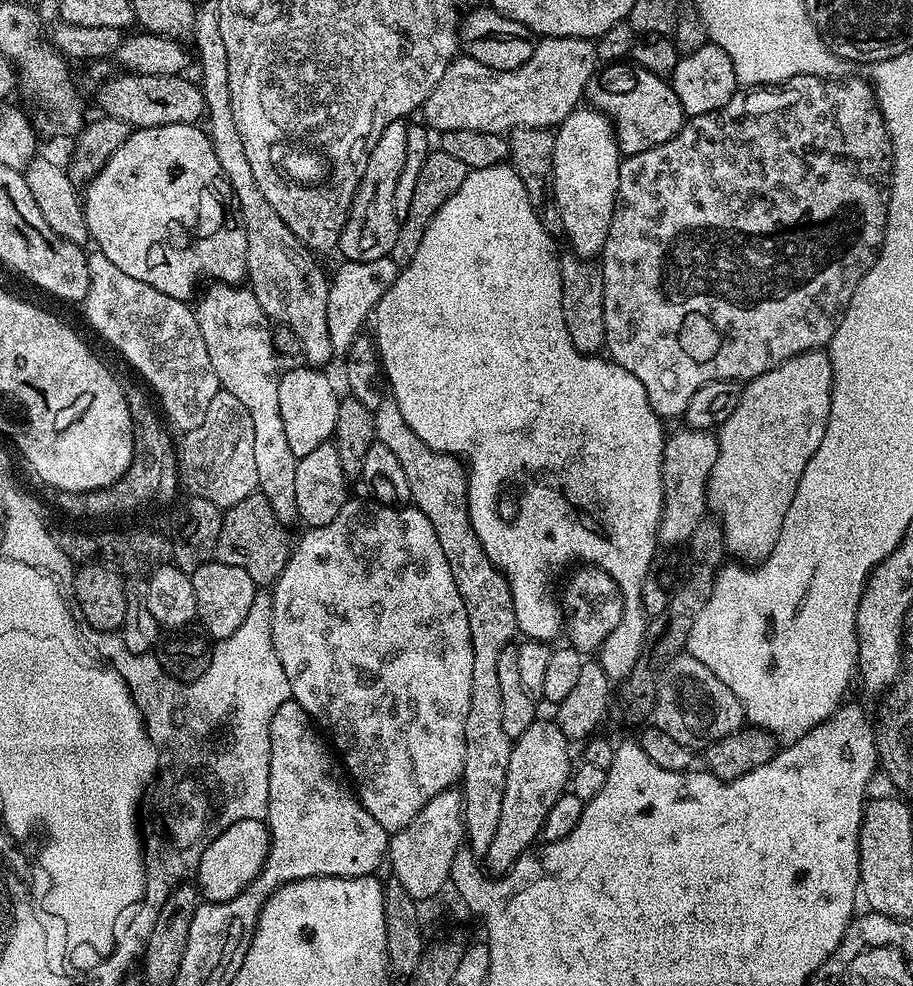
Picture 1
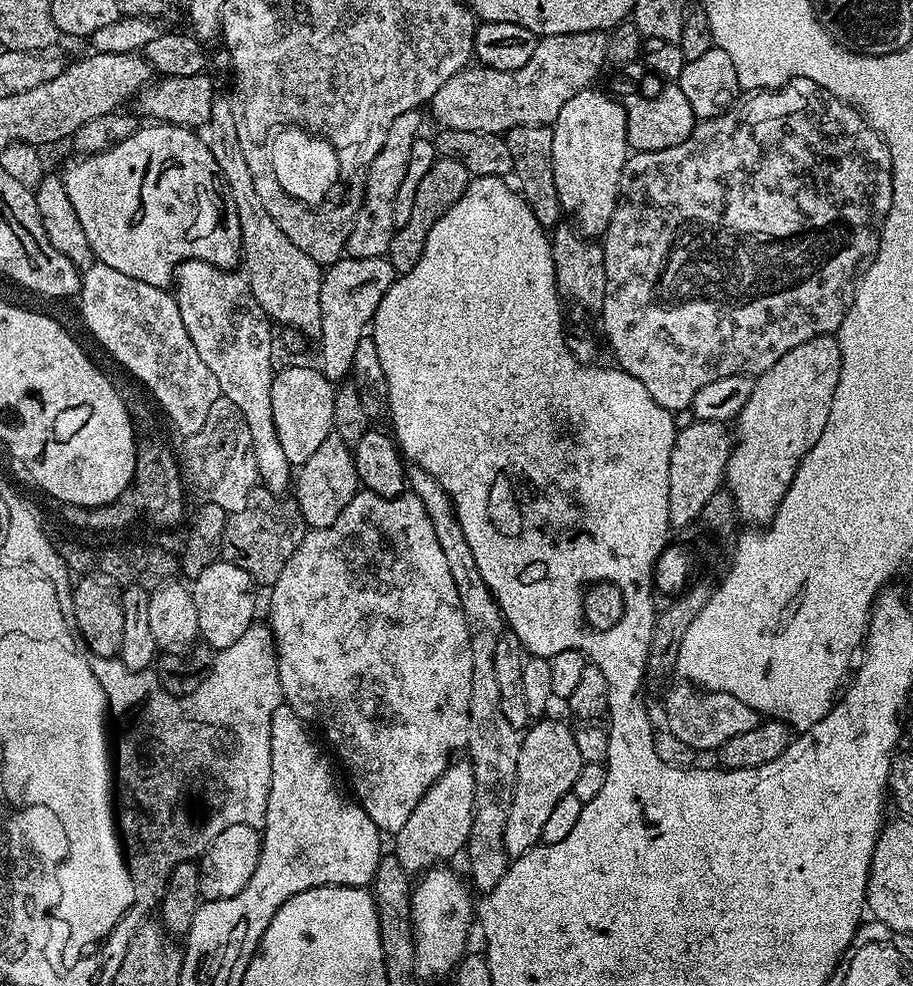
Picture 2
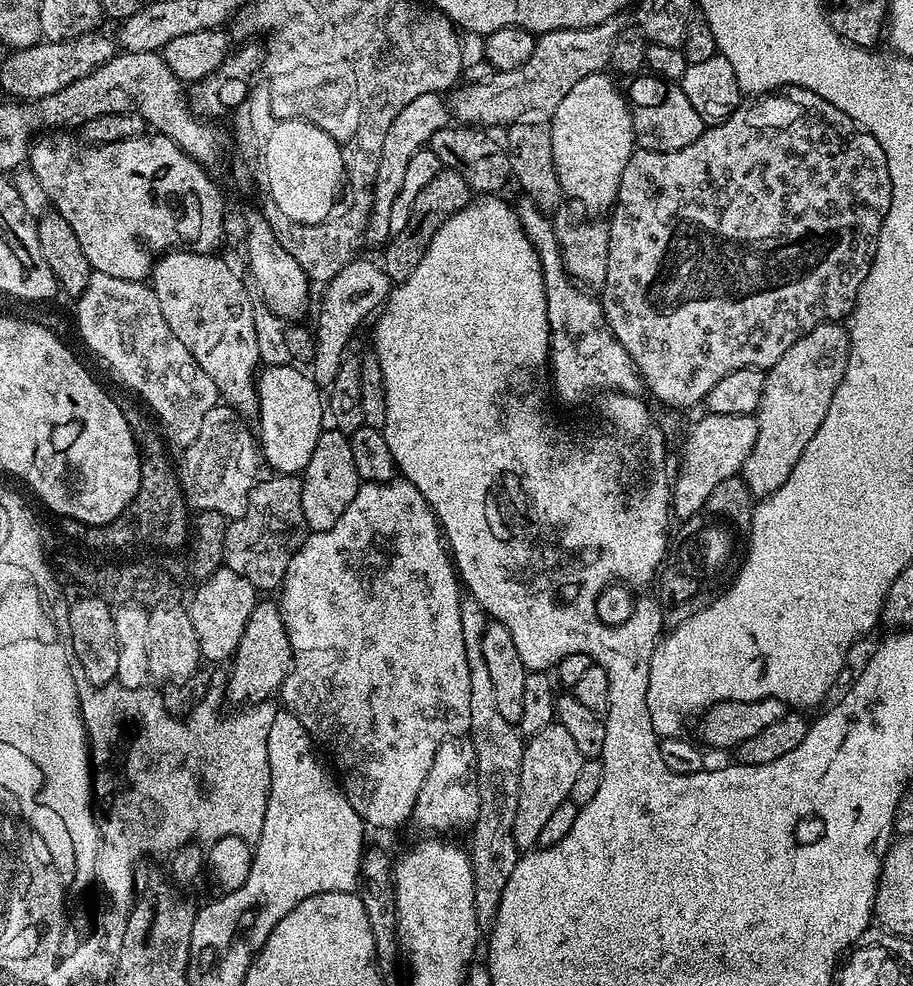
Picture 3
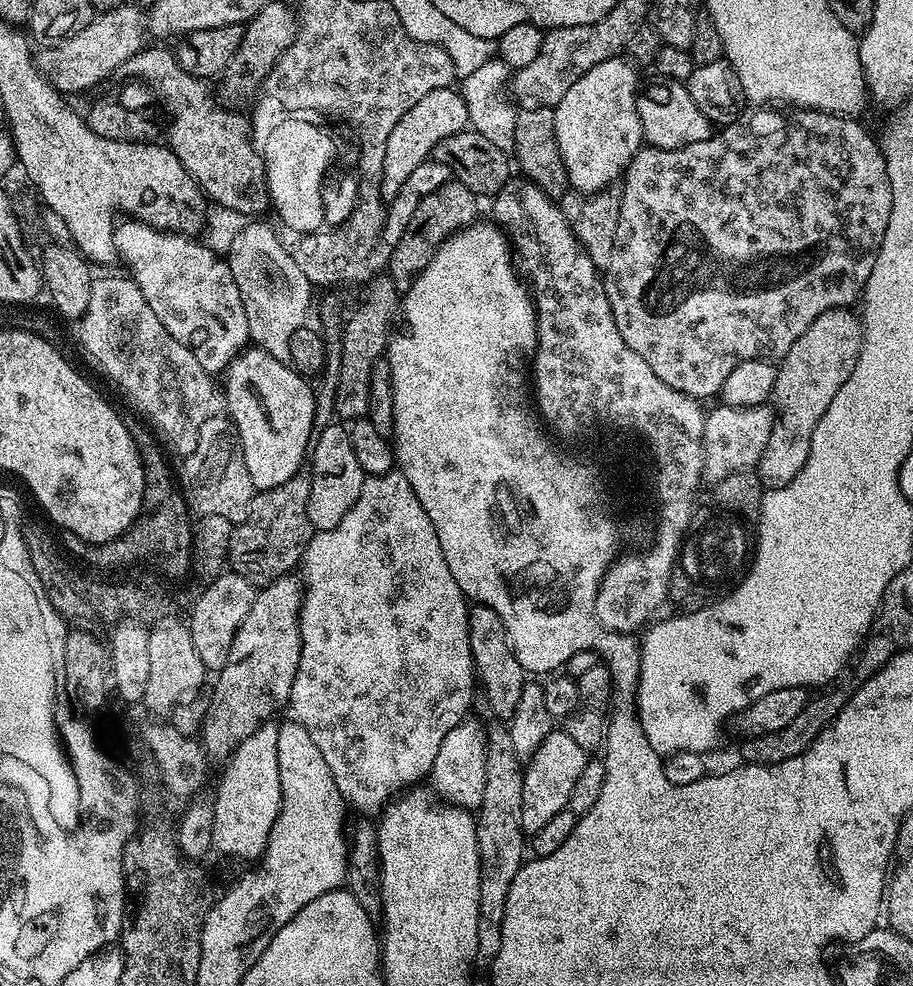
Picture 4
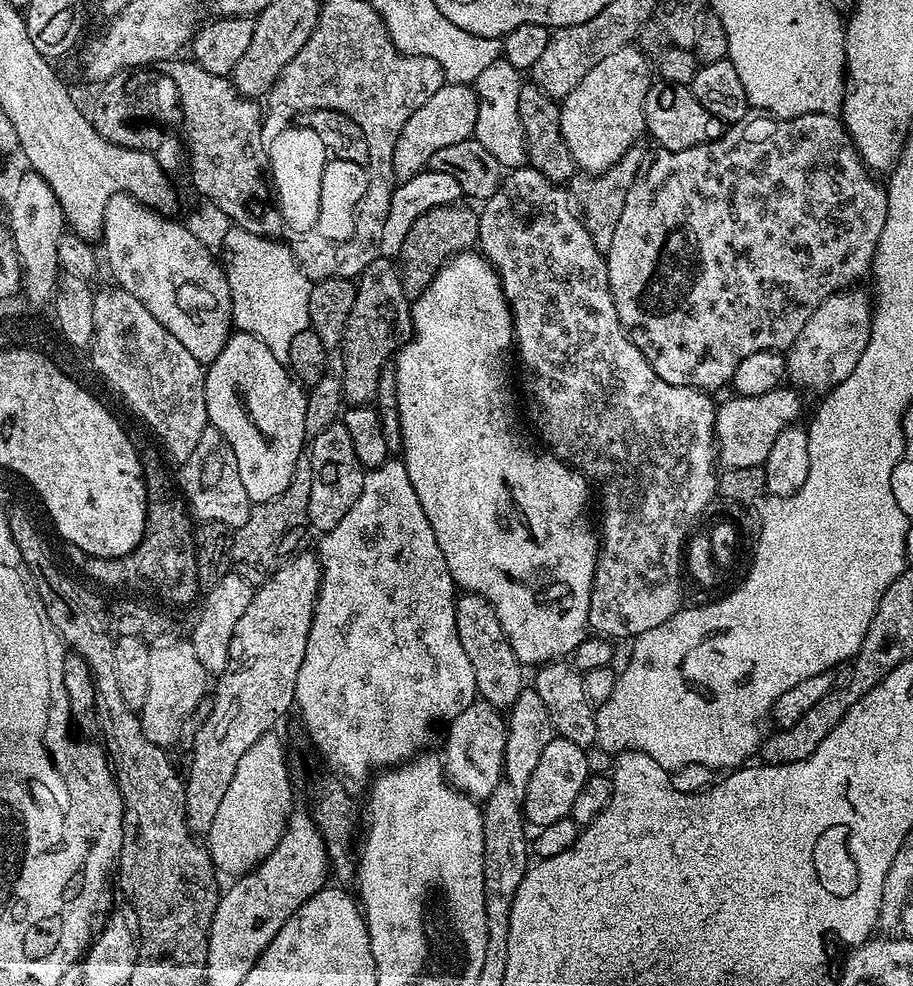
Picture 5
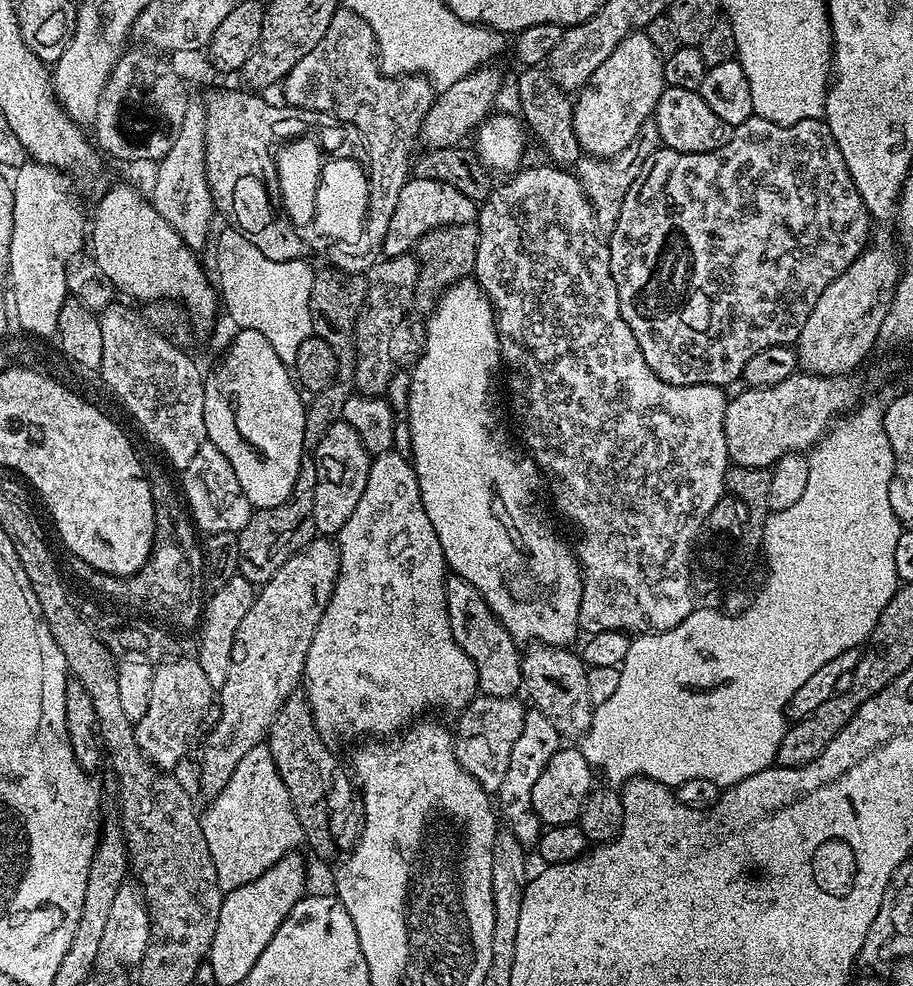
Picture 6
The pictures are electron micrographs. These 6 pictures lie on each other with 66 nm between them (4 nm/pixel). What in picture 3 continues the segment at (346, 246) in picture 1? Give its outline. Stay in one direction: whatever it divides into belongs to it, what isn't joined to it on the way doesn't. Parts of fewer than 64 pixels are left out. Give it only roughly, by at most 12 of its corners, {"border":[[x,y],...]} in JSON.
{"border":[[441,93],[414,98],[390,122],[367,243],[392,235],[390,210],[410,158],[450,124]]}

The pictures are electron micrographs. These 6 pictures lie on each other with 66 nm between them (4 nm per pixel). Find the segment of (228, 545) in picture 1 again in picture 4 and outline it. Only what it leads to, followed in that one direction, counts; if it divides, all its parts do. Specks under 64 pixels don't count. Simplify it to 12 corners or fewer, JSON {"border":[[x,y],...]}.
{"border":[[311,475],[253,495],[232,529],[231,571],[289,575],[314,535]]}

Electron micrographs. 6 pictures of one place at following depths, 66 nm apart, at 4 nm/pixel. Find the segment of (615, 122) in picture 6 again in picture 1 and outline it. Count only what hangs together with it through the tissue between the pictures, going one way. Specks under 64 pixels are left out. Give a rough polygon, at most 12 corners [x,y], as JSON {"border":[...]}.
{"border":[[577,106],[555,129],[550,200],[584,260],[599,257],[622,153]]}

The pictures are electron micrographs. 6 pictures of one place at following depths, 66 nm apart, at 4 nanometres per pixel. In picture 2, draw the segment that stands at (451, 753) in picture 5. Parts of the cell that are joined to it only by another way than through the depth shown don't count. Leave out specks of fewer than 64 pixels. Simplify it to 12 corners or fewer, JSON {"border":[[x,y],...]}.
{"border":[[474,770],[446,771],[394,834],[402,870],[423,874],[465,851]]}

